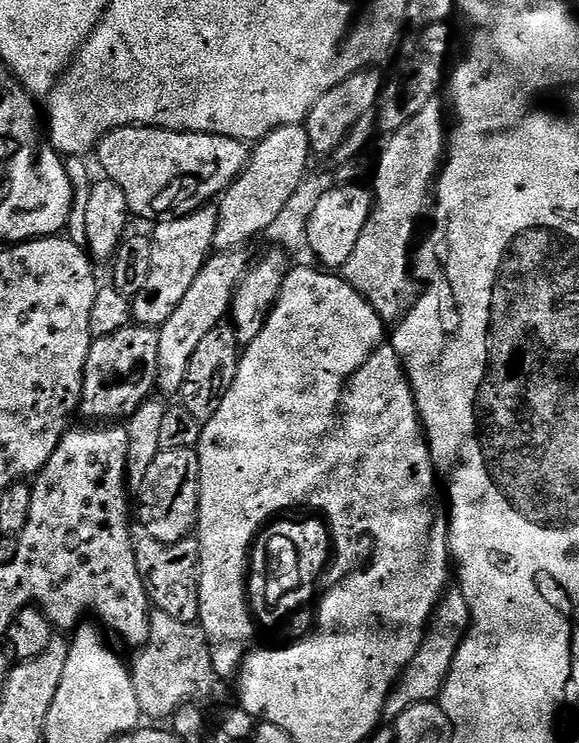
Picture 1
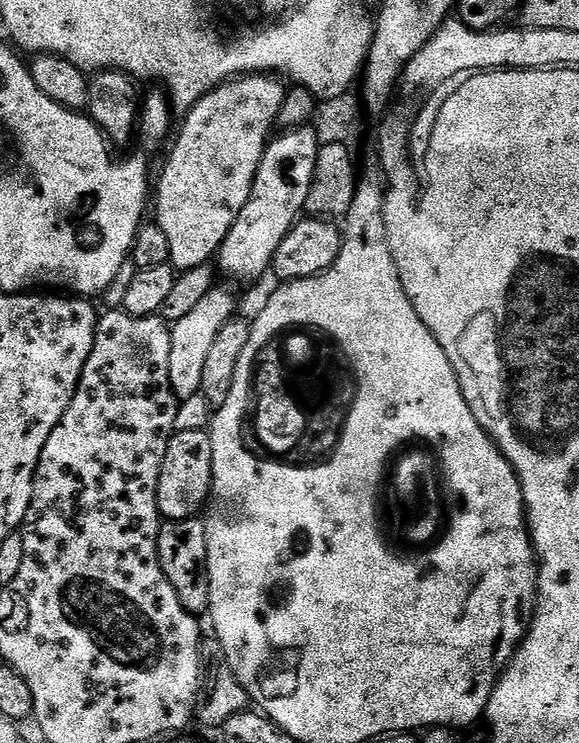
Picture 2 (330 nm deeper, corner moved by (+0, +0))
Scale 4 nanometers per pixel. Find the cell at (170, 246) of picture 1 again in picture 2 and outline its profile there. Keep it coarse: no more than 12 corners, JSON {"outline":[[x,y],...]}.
{"outline":[[237,76],[183,117],[154,184],[180,272],[219,253],[284,101]]}

